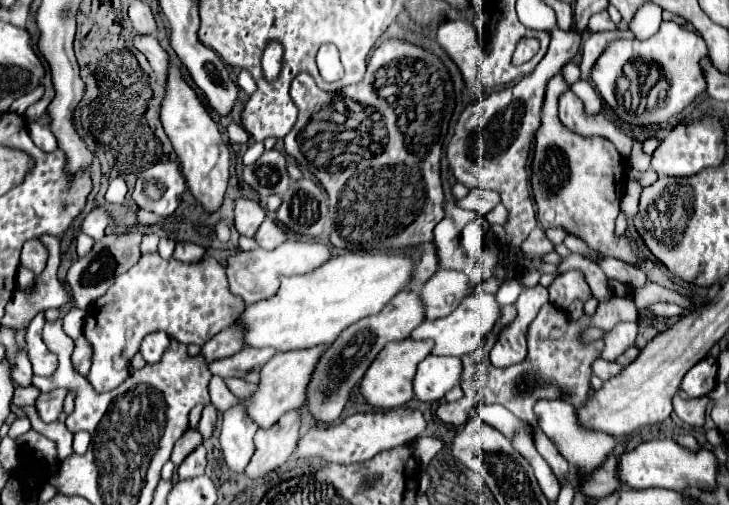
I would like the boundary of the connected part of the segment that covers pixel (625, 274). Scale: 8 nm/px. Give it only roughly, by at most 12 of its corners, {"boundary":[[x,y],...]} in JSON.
{"boundary":[[604,257],[600,267],[608,279],[632,289],[648,283],[640,269]]}

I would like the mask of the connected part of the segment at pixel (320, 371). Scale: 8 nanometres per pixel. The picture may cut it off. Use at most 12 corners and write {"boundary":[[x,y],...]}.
{"boundary":[[416,291],[340,333],[308,387],[322,423],[390,343],[426,319]]}

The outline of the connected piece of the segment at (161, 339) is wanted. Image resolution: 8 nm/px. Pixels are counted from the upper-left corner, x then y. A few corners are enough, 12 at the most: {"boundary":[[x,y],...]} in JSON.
{"boundary":[[164,331],[148,333],[140,353],[146,363],[158,363],[168,347]]}

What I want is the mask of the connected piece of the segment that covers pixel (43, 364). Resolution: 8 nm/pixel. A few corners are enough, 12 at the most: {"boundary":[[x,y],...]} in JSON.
{"boundary":[[44,315],[26,331],[26,351],[34,375],[52,375],[58,359],[42,345]]}

